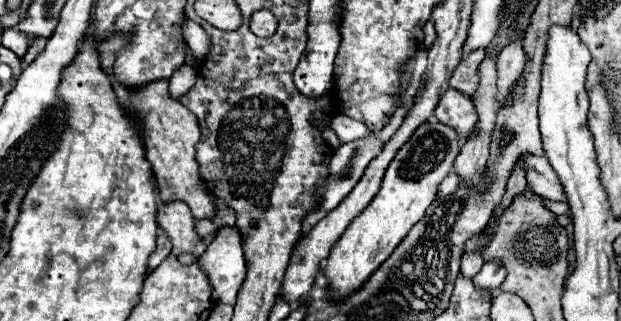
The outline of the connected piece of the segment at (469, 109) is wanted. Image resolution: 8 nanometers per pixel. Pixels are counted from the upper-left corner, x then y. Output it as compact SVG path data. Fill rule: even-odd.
M449 88L439 100L435 118L457 132L459 144L465 144L471 136L477 134L477 112L473 102L467 100L467 96L461 92L453 92L453 88Z

